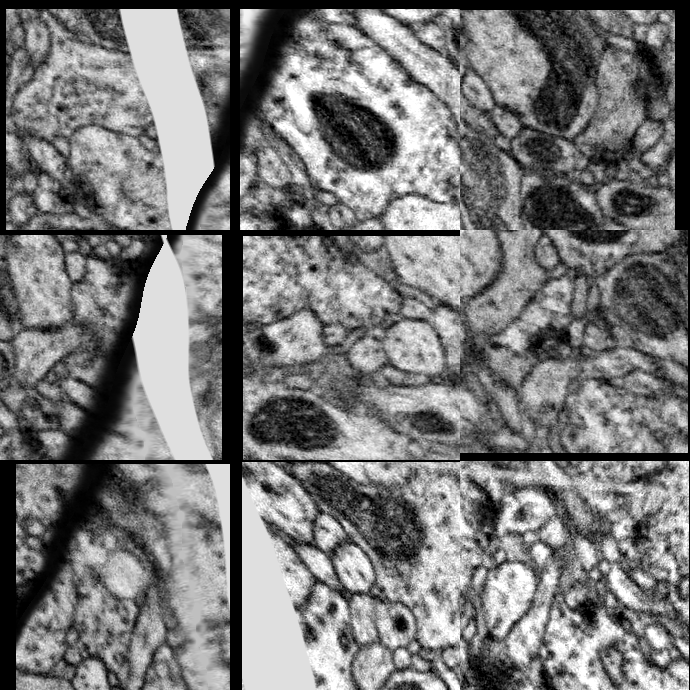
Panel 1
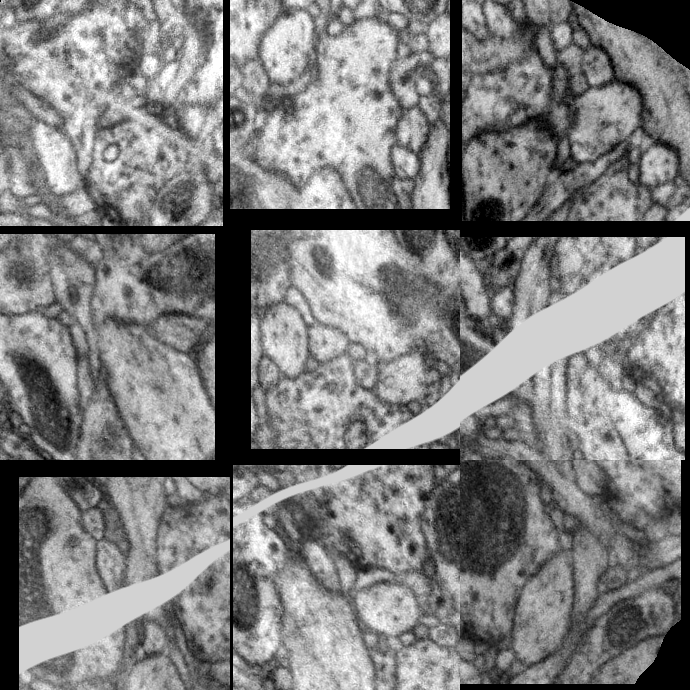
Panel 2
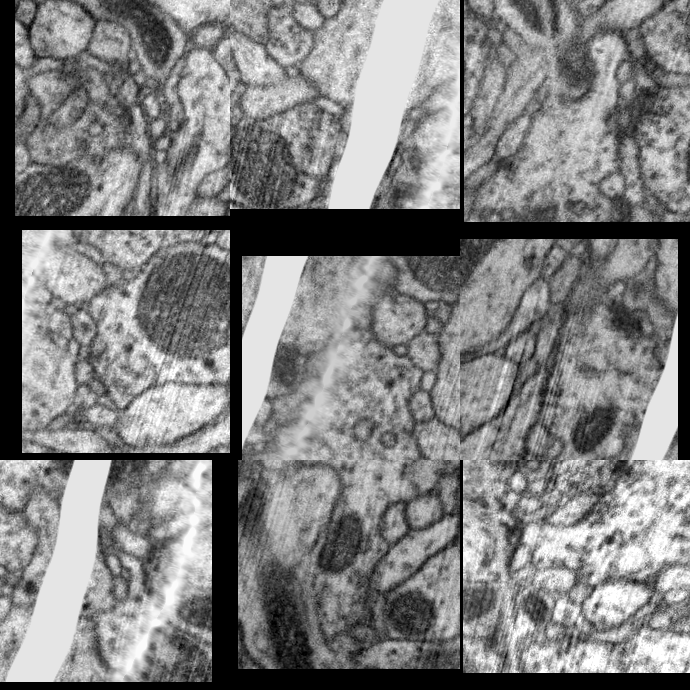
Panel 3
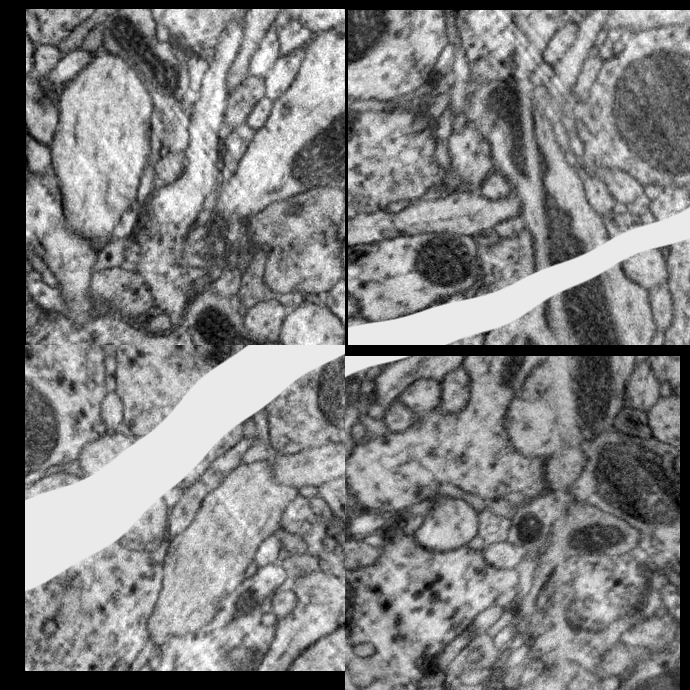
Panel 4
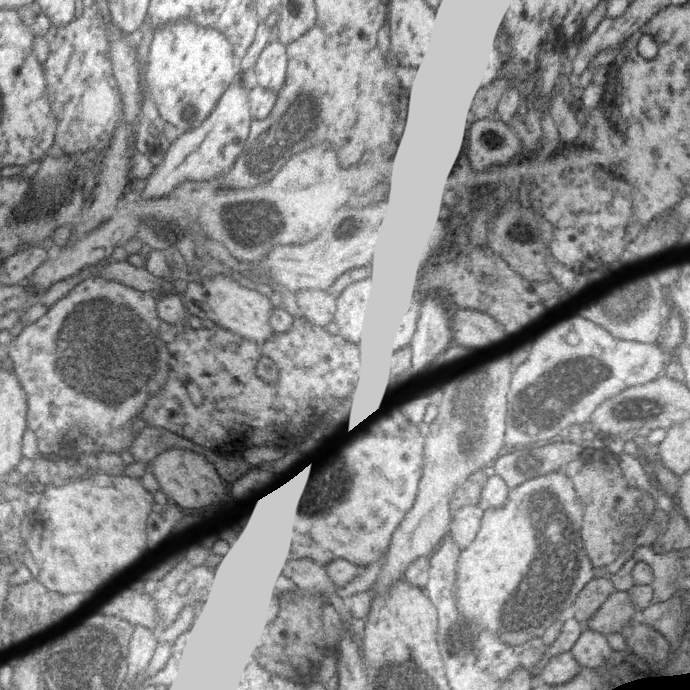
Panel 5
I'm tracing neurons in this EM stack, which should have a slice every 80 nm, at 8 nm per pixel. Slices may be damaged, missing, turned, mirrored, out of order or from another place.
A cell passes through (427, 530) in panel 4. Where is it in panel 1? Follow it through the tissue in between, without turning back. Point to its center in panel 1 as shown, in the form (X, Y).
(509, 591)

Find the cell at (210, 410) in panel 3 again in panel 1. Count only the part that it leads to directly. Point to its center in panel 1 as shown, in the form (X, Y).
(34, 258)

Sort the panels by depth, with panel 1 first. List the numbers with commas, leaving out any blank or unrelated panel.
1, 5, 2, 3, 4

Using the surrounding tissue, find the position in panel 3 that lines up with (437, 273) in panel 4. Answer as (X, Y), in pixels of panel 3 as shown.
(419, 598)

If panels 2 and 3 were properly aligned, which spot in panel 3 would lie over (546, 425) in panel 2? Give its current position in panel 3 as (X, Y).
(535, 65)

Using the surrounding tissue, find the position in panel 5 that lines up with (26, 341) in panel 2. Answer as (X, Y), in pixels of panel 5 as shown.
(592, 352)

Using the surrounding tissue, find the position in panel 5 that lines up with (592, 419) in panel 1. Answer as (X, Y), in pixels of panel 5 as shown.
(570, 224)

